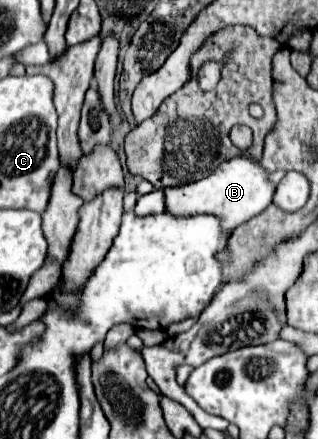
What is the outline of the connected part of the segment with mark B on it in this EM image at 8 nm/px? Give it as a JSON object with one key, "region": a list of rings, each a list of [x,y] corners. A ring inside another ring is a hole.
{"region":[[[234,158],[216,168],[208,178],[164,190],[166,196],[166,212],[172,216],[194,216],[194,214],[212,214],[220,218],[222,230],[228,234],[230,230],[238,228],[240,224],[248,222],[252,216],[260,214],[272,204],[272,194],[276,190],[276,184],[268,180],[268,172],[248,160],[248,158]]]}

